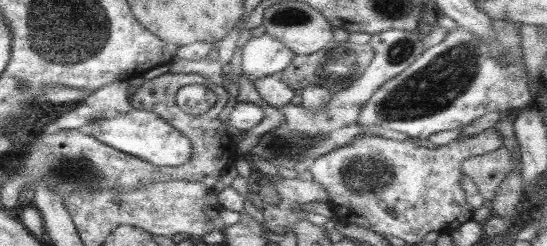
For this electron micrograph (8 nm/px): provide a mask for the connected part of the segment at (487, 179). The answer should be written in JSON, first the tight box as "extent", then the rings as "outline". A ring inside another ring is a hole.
{"extent":[461,147,511,200],"outline":[[[504,147],[495,151],[473,156],[462,161],[461,173],[474,182],[474,188],[483,200],[491,200],[498,183],[510,171],[511,161]]]}

